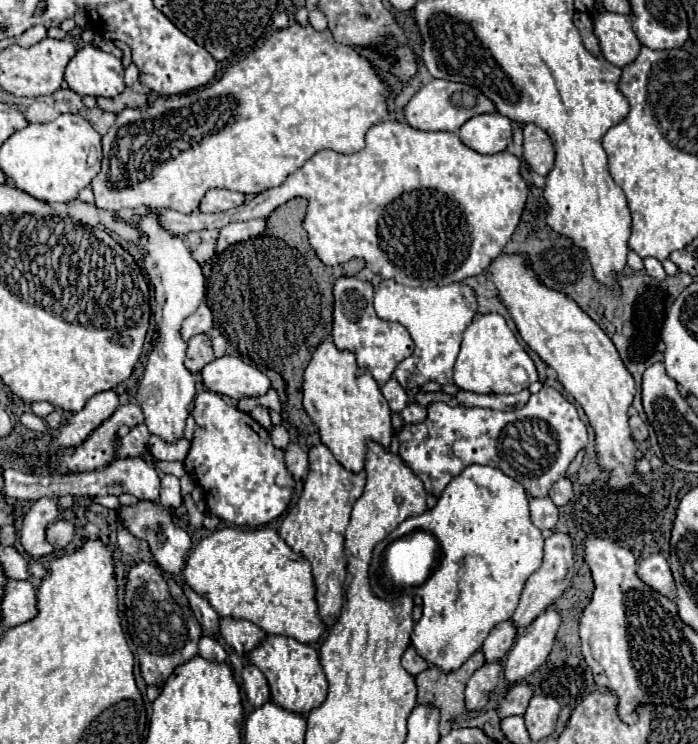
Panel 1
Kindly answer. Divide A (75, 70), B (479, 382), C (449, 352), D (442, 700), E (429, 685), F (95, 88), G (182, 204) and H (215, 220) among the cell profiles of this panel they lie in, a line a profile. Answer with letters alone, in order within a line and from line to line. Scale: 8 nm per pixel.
A F
B
C
D E
G
H

